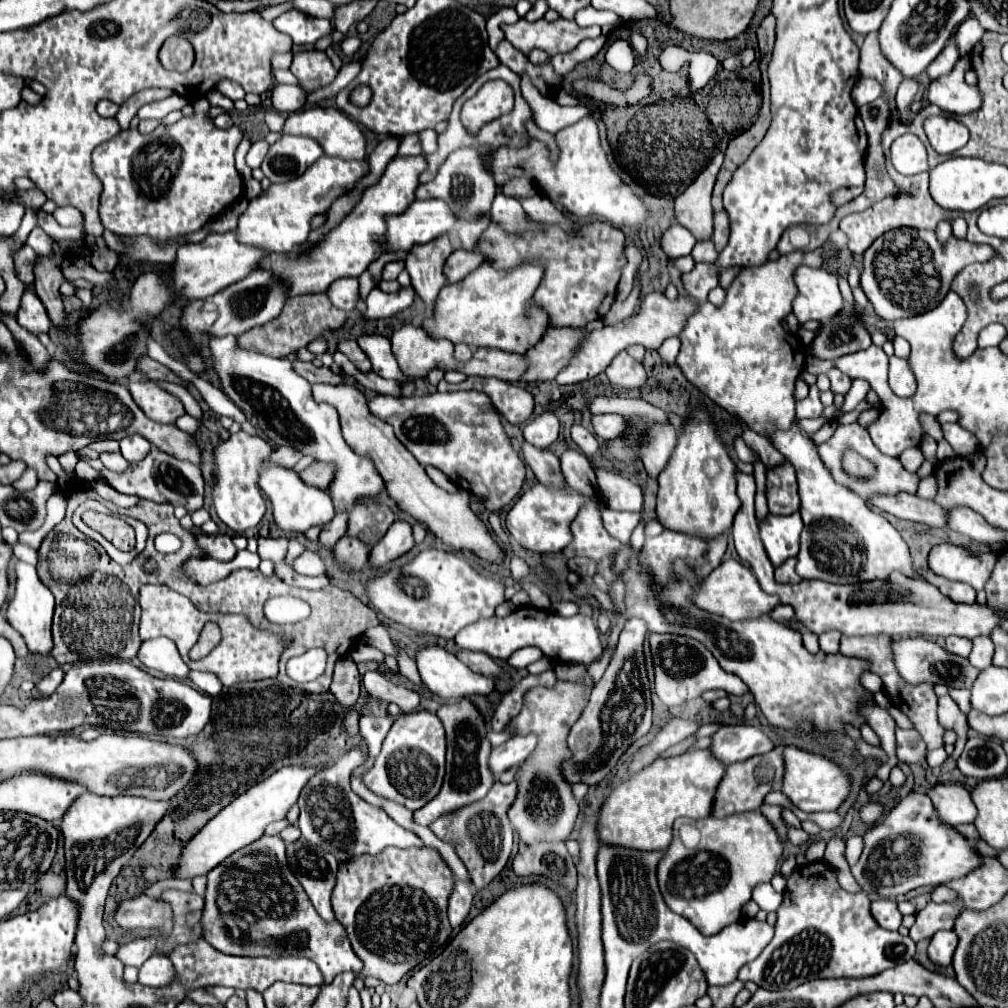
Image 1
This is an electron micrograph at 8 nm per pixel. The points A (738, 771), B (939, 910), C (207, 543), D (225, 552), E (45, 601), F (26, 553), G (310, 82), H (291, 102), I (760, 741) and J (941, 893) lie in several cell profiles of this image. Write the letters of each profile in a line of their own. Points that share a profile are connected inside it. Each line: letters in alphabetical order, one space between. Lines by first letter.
A
B
C D
E
F
G
H
I
J

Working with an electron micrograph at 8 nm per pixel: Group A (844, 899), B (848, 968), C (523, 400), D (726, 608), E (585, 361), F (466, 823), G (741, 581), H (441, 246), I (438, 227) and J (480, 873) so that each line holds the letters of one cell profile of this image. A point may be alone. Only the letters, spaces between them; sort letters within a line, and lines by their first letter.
A B
C
D G
E
F J
H
I

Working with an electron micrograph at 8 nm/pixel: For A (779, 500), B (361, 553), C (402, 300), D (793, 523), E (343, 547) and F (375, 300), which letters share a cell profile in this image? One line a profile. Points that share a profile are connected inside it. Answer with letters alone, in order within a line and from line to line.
A
B E
C F
D

